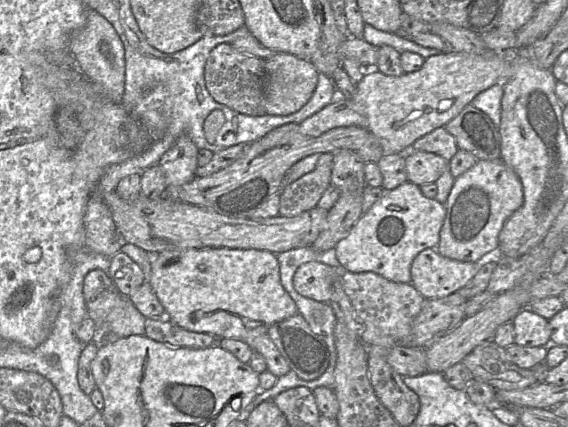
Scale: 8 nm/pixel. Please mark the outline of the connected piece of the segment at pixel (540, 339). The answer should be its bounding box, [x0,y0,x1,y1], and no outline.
[513,308,551,347]

